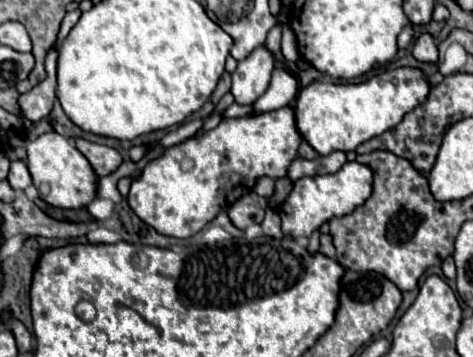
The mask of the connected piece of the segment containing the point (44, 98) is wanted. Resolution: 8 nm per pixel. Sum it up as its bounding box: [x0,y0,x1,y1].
[19,51,57,121]

